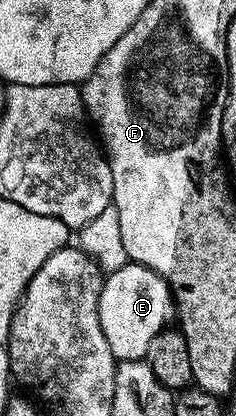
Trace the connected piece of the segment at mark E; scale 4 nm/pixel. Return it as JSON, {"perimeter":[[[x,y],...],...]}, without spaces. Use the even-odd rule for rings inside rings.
{"perimeter":[[[130,263],[108,274],[101,282],[99,327],[103,327],[107,347],[111,347],[111,355],[118,361],[148,358],[151,339],[170,324],[174,313],[172,289],[159,274],[147,267]]]}

